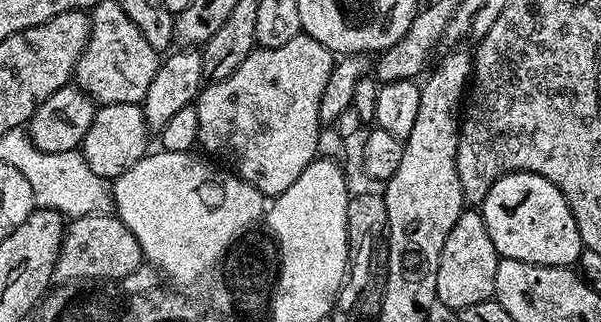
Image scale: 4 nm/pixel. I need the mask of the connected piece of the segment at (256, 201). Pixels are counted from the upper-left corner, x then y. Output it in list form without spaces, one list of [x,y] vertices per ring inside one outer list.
[[[157,149],[145,154],[138,163],[131,165],[131,169],[127,169],[127,173],[111,183],[115,214],[127,229],[131,229],[131,233],[135,233],[144,262],[153,264],[156,269],[165,266],[165,272],[181,283],[193,283],[202,279],[203,273],[216,268],[221,263],[221,254],[267,210],[266,196],[259,189],[240,179],[232,170],[222,169],[216,162],[200,157],[205,158],[187,151],[171,153]]]

